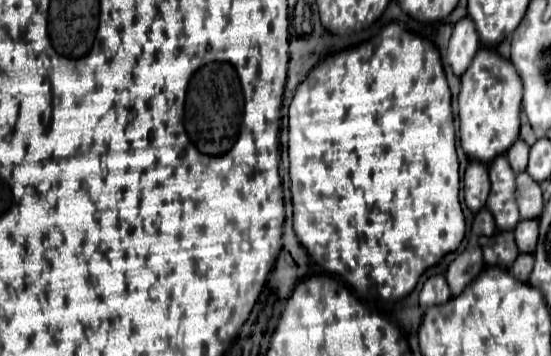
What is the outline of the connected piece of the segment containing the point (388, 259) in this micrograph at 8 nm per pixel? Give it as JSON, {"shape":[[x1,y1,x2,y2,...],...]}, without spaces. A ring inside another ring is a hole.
{"shape":[[396,21,382,27,376,39,360,43,352,49,338,51,328,55,316,67,310,69,306,79,296,87,296,93,289,105,288,155,289,175,292,181,292,205,294,205,294,231,312,259,324,267,324,271,342,277,354,289,366,289,368,279,374,283,378,295,384,299,402,299,418,283,418,277,430,267,436,265,448,251,454,251,464,239,466,223,460,207,459,161,456,157,454,141,454,118,450,109,450,89,442,69,440,51,434,43,424,37,402,29]]}

